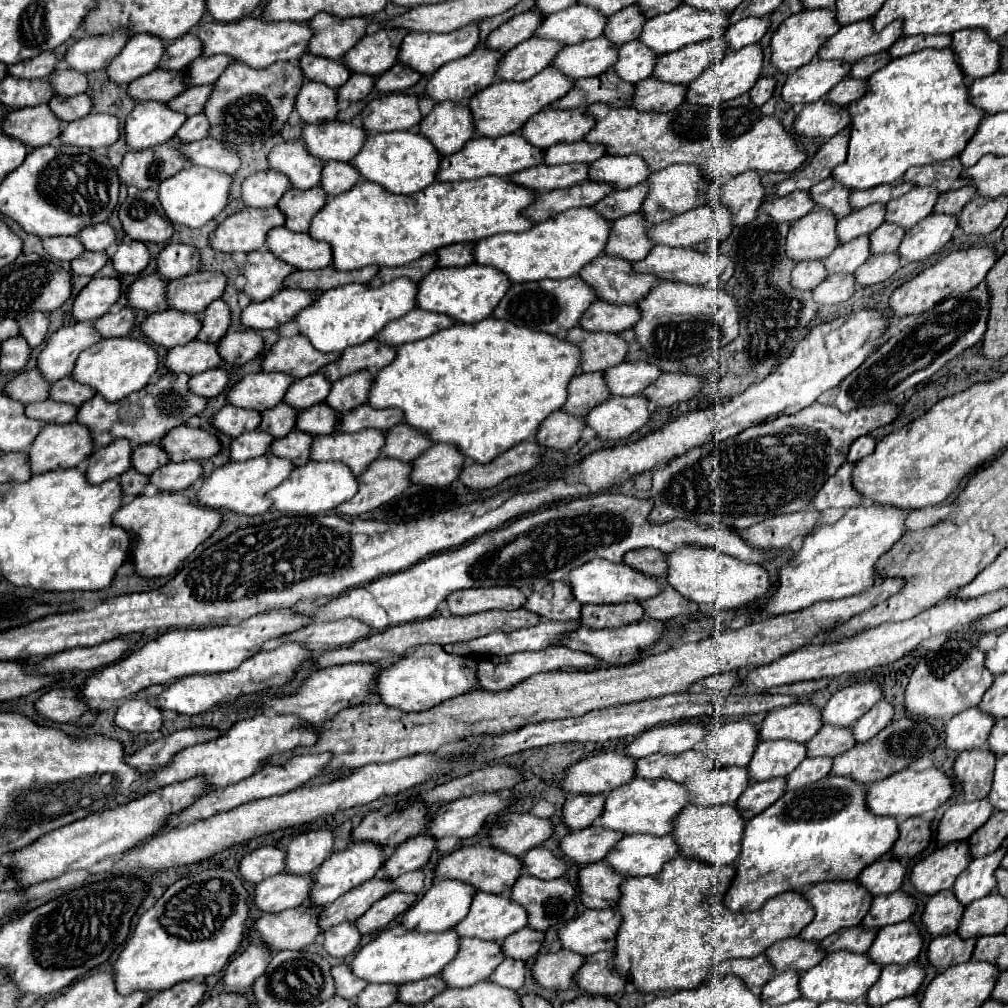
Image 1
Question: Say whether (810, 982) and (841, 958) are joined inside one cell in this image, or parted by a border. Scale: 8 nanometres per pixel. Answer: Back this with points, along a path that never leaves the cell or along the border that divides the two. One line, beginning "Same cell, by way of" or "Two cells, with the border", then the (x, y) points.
Same cell, by way of (829, 967)

